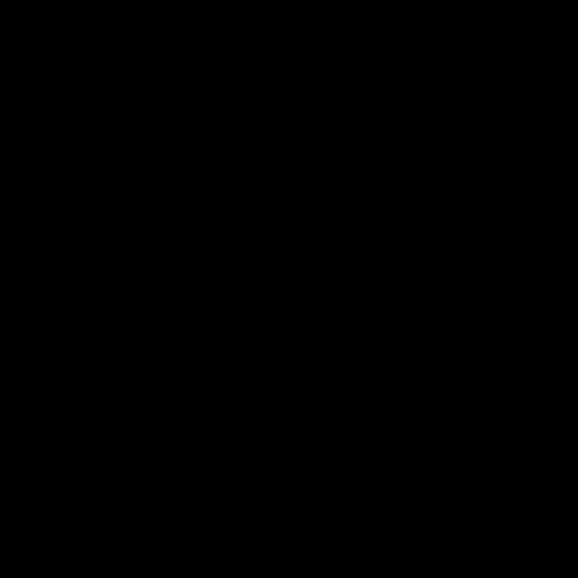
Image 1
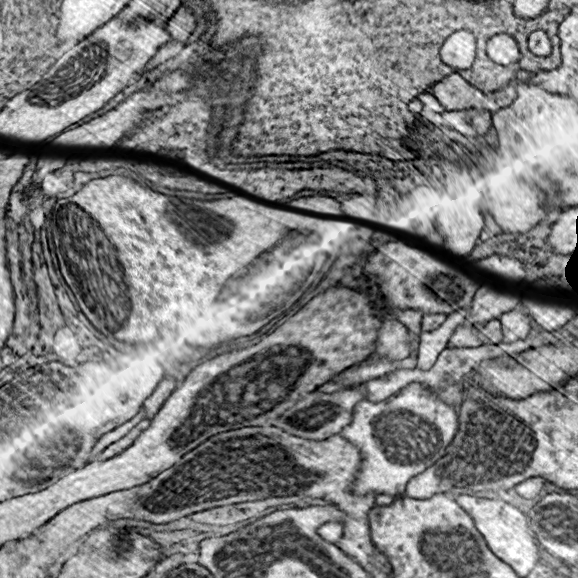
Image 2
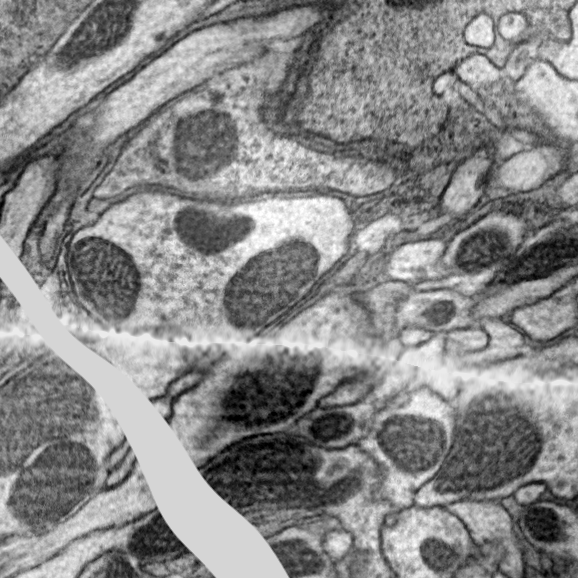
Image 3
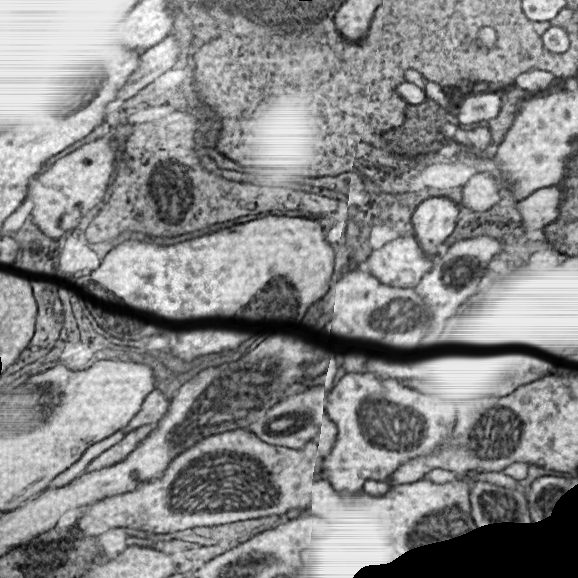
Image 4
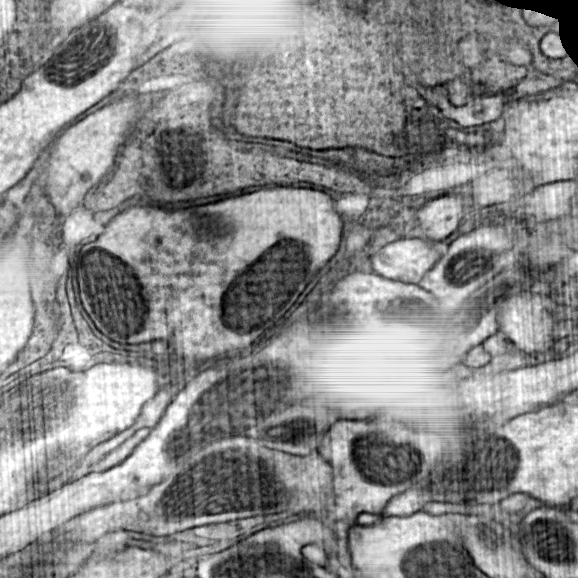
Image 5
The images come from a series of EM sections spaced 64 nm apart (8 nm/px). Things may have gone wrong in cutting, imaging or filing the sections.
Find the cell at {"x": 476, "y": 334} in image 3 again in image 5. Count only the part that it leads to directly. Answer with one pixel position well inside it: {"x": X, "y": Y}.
{"x": 478, "y": 357}

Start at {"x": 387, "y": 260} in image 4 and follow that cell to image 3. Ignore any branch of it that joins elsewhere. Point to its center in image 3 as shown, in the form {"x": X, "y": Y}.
{"x": 414, "y": 262}

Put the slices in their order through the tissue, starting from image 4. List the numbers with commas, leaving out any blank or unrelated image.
4, 5, 2, 3

